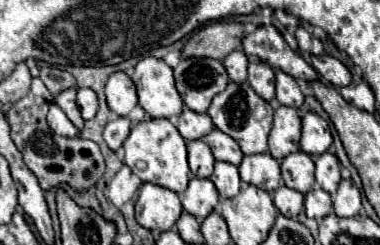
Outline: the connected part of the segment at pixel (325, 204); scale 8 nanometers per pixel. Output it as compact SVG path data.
M319 187L305 193L305 213L309 219L323 219L323 215L329 215L333 211L331 195Z

